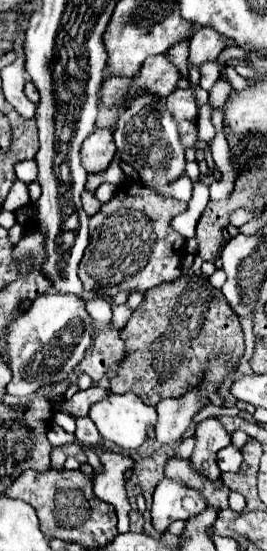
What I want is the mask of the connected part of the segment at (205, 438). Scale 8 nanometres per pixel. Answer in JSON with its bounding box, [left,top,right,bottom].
[190,417,230,481]

